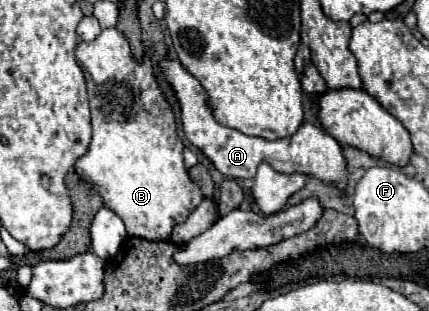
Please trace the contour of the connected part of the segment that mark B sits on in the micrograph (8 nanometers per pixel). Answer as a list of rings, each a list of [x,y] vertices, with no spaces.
[[[110,27],[102,29],[102,33],[90,43],[80,41],[76,45],[76,61],[86,75],[92,109],[92,139],[88,151],[76,161],[76,173],[100,189],[98,193],[104,199],[104,205],[124,221],[128,235],[150,241],[168,239],[174,225],[184,223],[186,217],[200,205],[202,193],[184,167],[184,143],[176,135],[174,113],[156,83],[152,59],[146,55],[138,67],[132,59],[126,37],[118,29]]]

